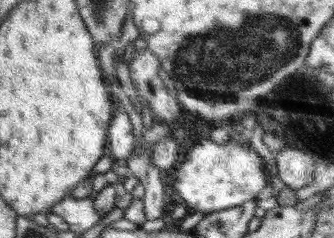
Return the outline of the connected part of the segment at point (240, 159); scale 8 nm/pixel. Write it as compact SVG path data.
M210 138L201 139L193 144L186 156L186 161L176 169L172 187L190 213L199 211L206 215L233 208L260 196L268 189L262 172L265 162L250 144L242 145L232 139L217 144Z

